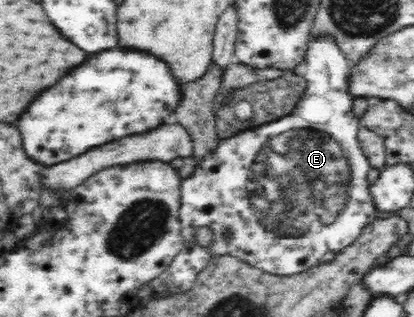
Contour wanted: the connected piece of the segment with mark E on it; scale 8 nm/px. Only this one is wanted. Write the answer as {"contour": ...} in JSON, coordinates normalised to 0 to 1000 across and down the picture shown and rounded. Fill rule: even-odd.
{"contour":[[[773,123],[742,148],[734,196],[715,224],[744,256],[732,309],[705,356],[529,438],[514,467],[471,505],[464,546],[432,565],[430,678],[437,722],[498,716],[512,729],[512,741],[539,748],[536,722],[553,716],[563,722],[560,760],[575,773],[459,785],[449,836],[444,785],[435,782],[425,817],[406,833],[403,849],[360,886],[372,940],[425,943],[454,931],[454,915],[471,902],[476,880],[464,868],[488,855],[502,836],[502,817],[543,798],[560,798],[662,868],[746,852],[778,833],[778,811],[792,804],[792,792],[814,798],[845,779],[886,710],[911,688],[889,577],[896,521],[862,438],[872,372],[855,356],[855,297],[845,290],[850,211],[795,123]]]}

